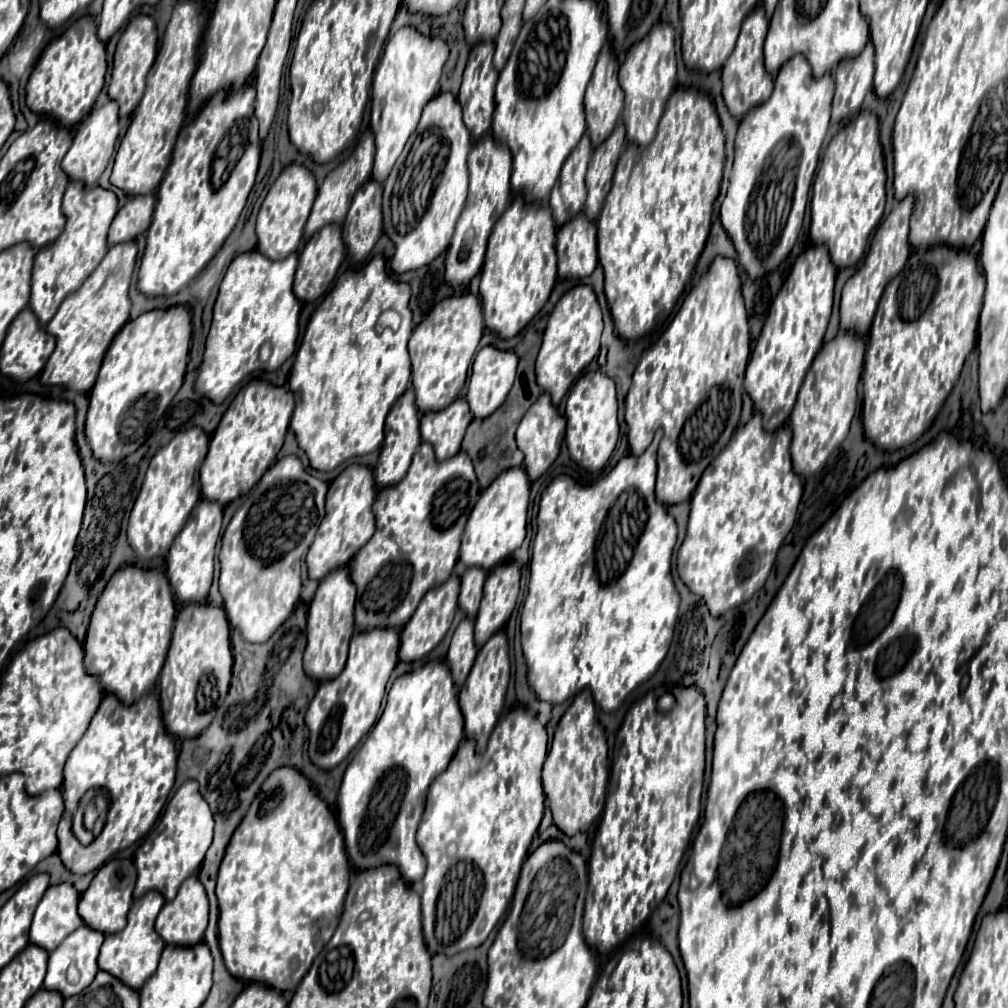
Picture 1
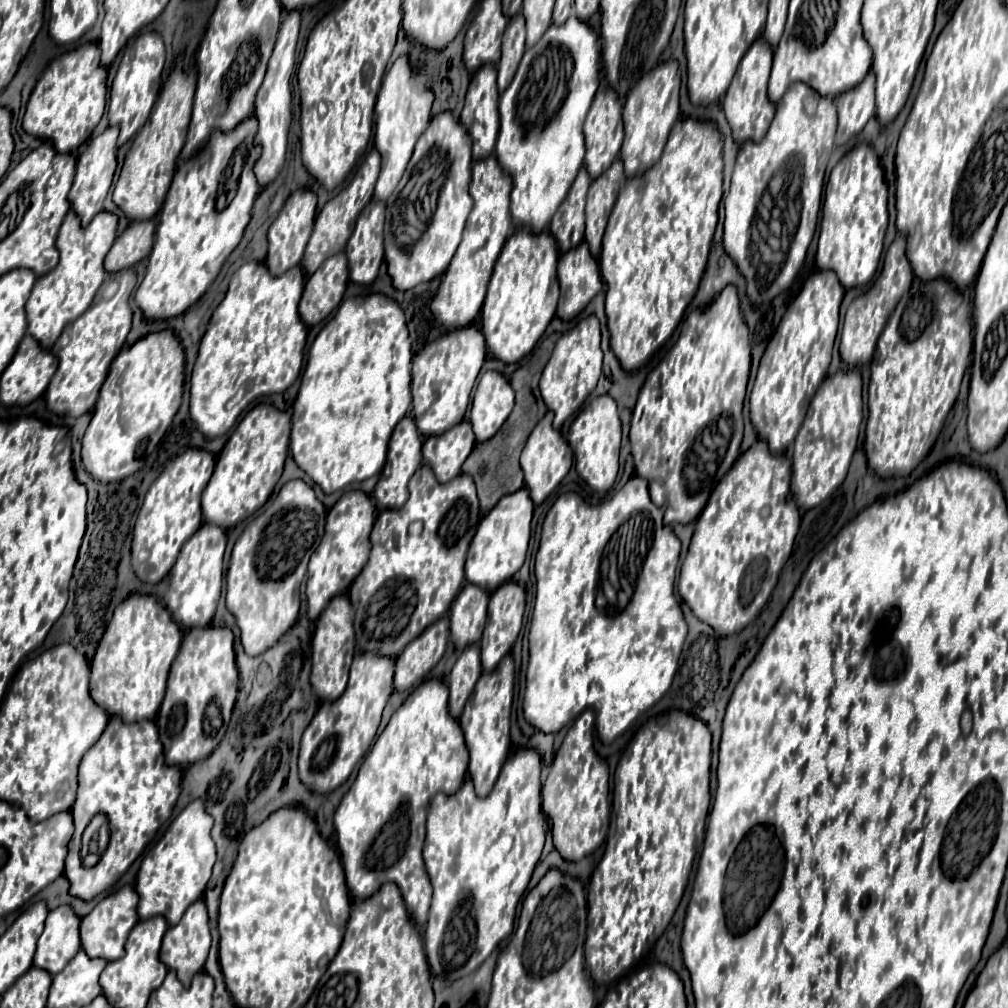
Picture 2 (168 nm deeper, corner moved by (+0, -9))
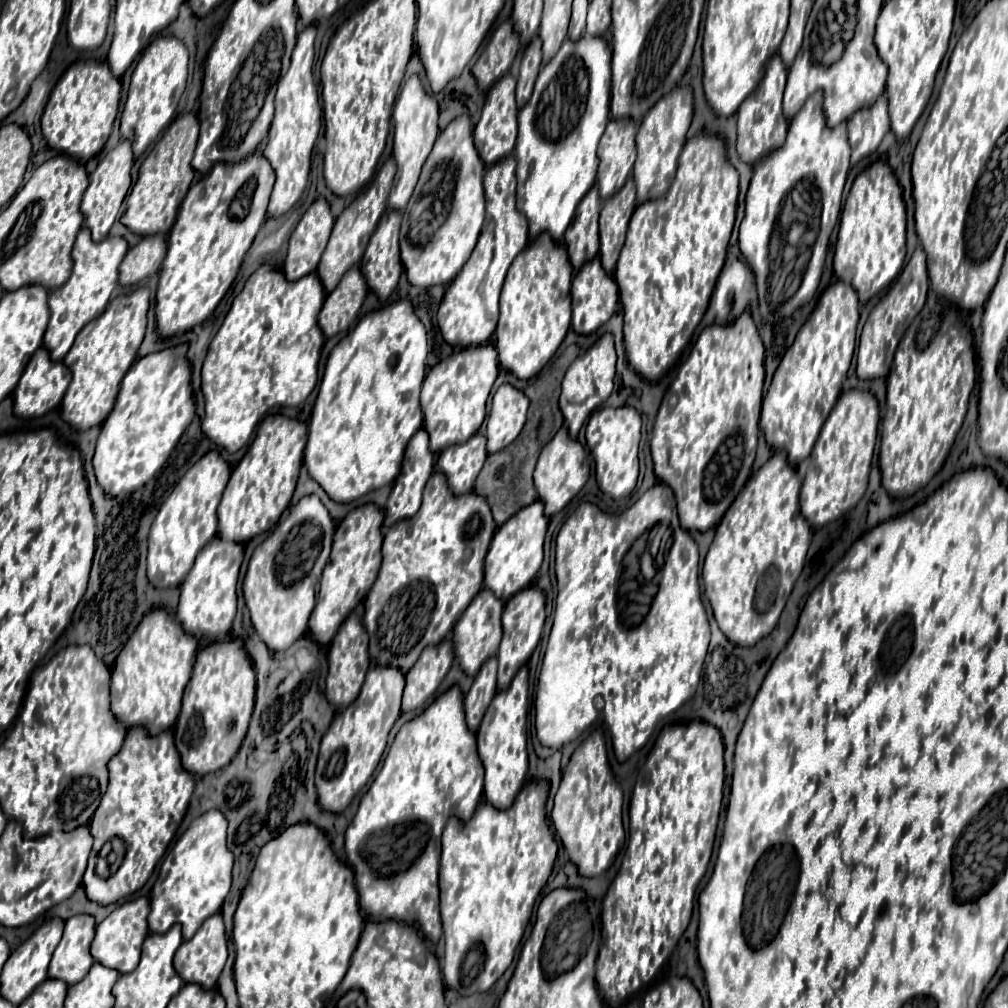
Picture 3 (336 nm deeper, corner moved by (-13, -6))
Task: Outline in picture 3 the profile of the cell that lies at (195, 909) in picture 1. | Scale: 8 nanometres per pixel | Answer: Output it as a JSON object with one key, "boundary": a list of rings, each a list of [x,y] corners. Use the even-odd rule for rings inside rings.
{"boundary":[[[215,914],[203,922],[199,932],[189,942],[183,942],[179,946],[175,960],[173,960],[173,966],[185,984],[199,984],[203,990],[213,990],[217,986],[217,978],[223,972],[225,962],[227,962],[225,926],[223,926],[221,916]]]}

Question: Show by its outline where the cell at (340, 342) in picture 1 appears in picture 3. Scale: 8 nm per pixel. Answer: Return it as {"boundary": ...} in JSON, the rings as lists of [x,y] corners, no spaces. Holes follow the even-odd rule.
{"boundary":[[[399,300],[383,310],[365,314],[355,328],[333,348],[319,386],[319,396],[309,420],[309,440],[305,448],[305,466],[309,476],[339,504],[353,502],[385,484],[391,484],[399,470],[407,442],[423,426],[419,406],[421,384],[427,374],[427,332],[413,314],[409,300]]]}

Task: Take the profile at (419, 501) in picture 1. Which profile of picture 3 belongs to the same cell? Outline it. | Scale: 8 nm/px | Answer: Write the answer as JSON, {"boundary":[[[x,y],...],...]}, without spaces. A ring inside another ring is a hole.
{"boundary":[[[435,472],[427,482],[419,512],[413,518],[401,520],[387,530],[383,540],[383,566],[365,598],[363,626],[369,634],[371,660],[377,666],[391,666],[407,674],[427,646],[437,646],[449,636],[455,620],[483,588],[483,560],[487,556],[493,534],[495,520],[487,500],[475,494],[451,496],[445,476]]]}

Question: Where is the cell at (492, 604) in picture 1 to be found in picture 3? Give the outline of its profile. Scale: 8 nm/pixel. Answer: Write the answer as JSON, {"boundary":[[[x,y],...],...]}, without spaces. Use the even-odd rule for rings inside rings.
{"boundary":[[[529,586],[519,596],[513,596],[503,610],[503,640],[499,646],[499,680],[497,686],[499,690],[507,690],[519,668],[531,658],[533,650],[537,648],[545,624],[545,594],[537,586]]]}

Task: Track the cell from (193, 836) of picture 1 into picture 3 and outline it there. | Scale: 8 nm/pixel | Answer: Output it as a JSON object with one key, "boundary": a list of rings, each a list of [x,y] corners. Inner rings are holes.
{"boundary":[[[219,810],[195,818],[187,832],[167,852],[159,878],[151,890],[149,930],[153,934],[165,934],[173,924],[183,926],[183,940],[191,940],[199,926],[213,914],[217,914],[231,890],[233,854],[225,846],[227,820]]]}

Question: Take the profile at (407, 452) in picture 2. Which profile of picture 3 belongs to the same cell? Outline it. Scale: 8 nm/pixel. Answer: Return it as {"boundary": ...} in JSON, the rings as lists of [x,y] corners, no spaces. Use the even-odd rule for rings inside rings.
{"boundary":[[[421,428],[405,448],[405,458],[395,486],[385,506],[383,526],[411,518],[421,506],[423,488],[433,474],[433,452],[429,450],[429,436]]]}

